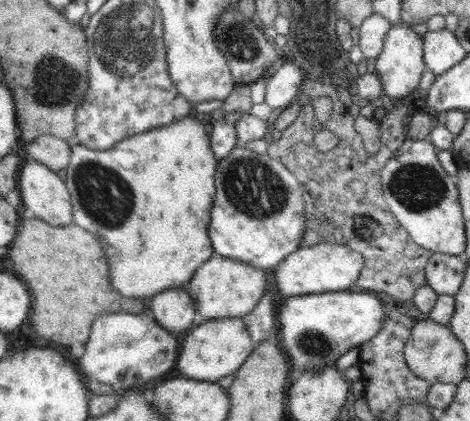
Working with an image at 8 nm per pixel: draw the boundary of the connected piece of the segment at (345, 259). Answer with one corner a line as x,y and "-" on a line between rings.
329,241
317,245
302,245
293,253
283,258
275,267
275,287
283,298
302,296
325,291
343,291
352,289
363,269
363,256
359,251
349,249
345,245

